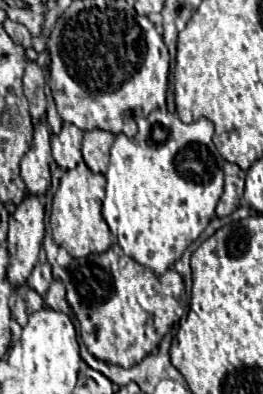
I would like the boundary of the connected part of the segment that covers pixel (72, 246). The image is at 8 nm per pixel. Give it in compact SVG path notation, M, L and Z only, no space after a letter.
M86 163L76 165L76 169L66 171L52 203L50 229L53 240L64 247L72 257L86 257L90 253L104 253L116 242L104 217L102 217L102 199L104 199L106 179L102 173L88 171Z

